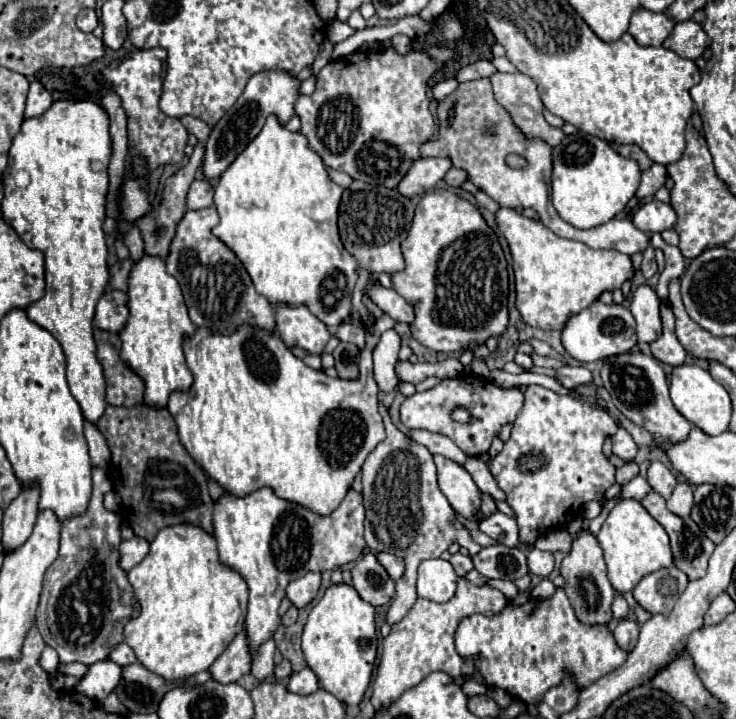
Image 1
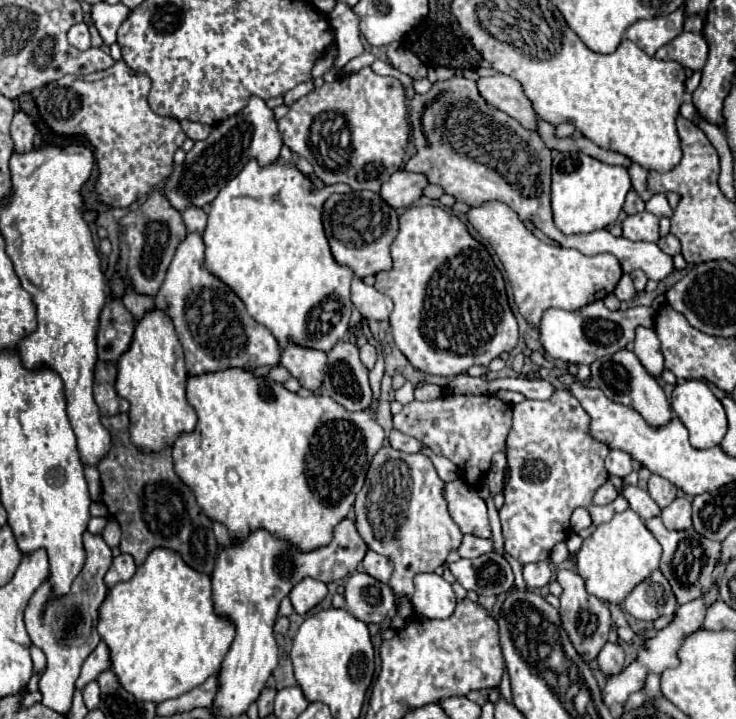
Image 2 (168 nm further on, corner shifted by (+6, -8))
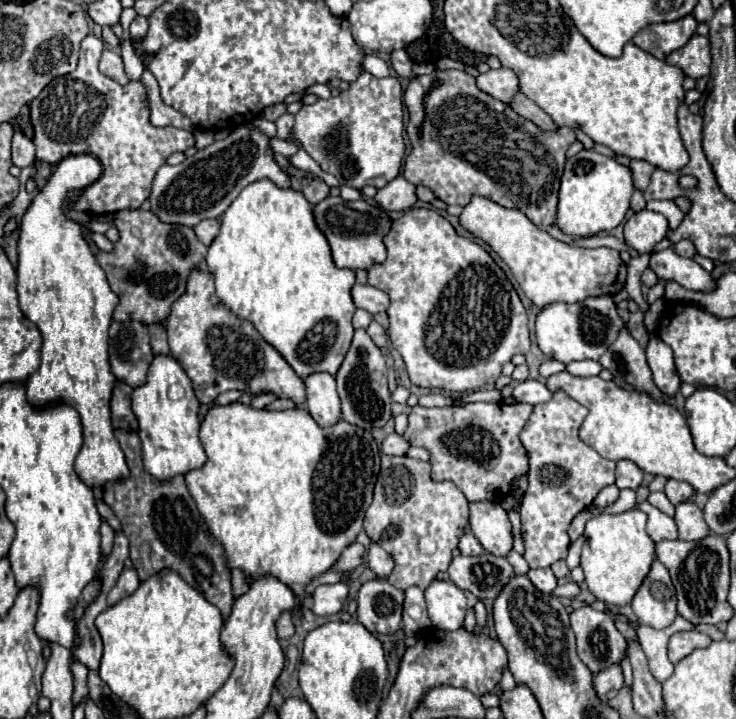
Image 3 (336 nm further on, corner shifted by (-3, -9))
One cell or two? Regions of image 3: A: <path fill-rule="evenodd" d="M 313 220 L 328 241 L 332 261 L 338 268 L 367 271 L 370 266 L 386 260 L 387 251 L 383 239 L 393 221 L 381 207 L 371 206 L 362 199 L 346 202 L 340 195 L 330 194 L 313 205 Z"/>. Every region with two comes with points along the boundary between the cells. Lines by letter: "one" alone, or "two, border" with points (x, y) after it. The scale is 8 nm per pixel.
A: one

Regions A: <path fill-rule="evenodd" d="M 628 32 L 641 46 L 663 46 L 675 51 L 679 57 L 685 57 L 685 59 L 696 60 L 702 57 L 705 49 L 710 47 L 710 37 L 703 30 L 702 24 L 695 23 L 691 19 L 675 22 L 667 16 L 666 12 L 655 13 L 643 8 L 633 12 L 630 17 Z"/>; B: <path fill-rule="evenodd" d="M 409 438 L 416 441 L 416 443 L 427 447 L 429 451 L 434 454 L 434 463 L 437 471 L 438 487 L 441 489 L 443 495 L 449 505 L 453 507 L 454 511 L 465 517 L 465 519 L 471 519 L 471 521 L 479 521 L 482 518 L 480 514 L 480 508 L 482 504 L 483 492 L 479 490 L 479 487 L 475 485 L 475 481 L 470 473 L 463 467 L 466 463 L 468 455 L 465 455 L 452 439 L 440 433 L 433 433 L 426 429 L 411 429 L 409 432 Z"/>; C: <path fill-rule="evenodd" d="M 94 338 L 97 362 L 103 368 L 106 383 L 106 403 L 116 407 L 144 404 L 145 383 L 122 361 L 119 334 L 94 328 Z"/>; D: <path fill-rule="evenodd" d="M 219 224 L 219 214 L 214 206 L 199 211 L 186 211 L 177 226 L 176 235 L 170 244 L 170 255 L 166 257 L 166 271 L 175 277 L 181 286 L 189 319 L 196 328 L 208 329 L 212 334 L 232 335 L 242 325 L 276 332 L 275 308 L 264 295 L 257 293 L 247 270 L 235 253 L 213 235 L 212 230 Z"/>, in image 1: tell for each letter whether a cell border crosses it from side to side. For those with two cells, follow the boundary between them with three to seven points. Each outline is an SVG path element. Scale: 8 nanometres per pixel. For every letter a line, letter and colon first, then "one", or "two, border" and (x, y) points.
A: two, border (676, 22), (665, 37), (662, 45)
B: two, border (434, 454), (440, 454), (462, 466)
C: one
D: one

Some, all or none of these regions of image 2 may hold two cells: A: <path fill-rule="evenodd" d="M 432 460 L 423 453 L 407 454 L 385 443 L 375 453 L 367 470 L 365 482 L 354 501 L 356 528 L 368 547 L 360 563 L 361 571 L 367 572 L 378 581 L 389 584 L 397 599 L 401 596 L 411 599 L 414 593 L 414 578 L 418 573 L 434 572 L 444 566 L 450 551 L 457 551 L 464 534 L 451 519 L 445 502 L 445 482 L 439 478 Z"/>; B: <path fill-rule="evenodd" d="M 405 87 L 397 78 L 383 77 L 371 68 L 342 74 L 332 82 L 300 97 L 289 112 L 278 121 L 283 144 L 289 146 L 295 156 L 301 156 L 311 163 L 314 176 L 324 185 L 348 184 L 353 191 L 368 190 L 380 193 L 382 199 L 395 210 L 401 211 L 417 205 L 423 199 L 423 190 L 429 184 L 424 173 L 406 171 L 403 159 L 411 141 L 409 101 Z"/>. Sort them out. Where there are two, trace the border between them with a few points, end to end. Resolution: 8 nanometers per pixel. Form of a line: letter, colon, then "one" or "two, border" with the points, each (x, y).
A: two, border (368, 550), (374, 550), (383, 554), (390, 561), (392, 573), (388, 578), (388, 583)
B: two, border (402, 167), (380, 187), (380, 192)

